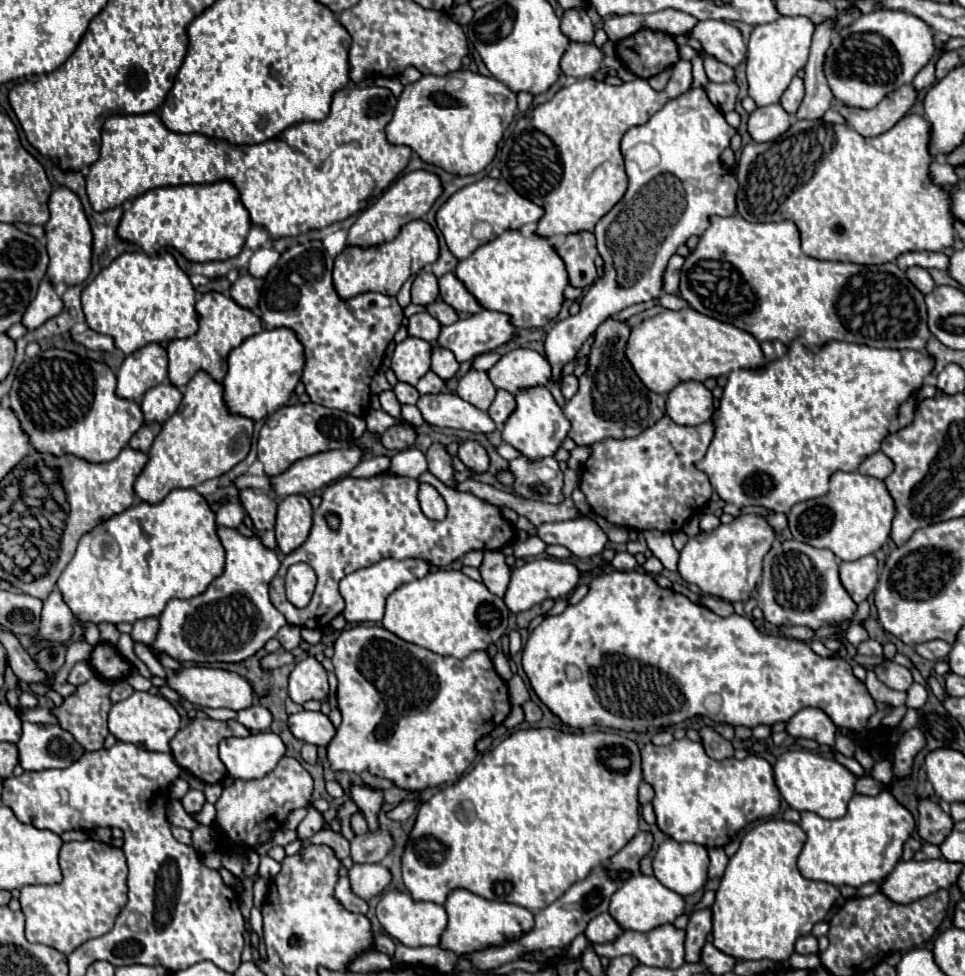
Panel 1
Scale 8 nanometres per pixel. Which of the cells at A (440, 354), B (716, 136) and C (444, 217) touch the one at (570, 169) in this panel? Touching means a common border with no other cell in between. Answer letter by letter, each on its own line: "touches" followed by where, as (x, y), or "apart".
A: apart
B: touches (624, 158)
C: touches (525, 198)

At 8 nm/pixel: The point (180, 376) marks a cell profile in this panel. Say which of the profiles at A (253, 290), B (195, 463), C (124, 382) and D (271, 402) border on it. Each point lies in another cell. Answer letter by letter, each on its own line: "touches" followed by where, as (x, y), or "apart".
A: touches (237, 302)
B: touches (207, 372)
C: touches (168, 363)
D: touches (234, 348)

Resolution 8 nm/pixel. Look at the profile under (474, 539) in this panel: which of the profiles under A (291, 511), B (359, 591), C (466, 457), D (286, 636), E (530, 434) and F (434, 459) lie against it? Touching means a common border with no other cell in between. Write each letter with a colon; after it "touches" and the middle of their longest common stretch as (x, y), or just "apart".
A: touches (307, 535)
B: touches (373, 564)
C: apart
D: touches (294, 625)
E: apart
F: touches (439, 479)

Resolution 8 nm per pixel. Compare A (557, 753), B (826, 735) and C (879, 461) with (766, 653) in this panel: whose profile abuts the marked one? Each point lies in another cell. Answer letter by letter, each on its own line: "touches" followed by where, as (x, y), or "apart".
A: touches (601, 728)
B: touches (817, 708)
C: apart

